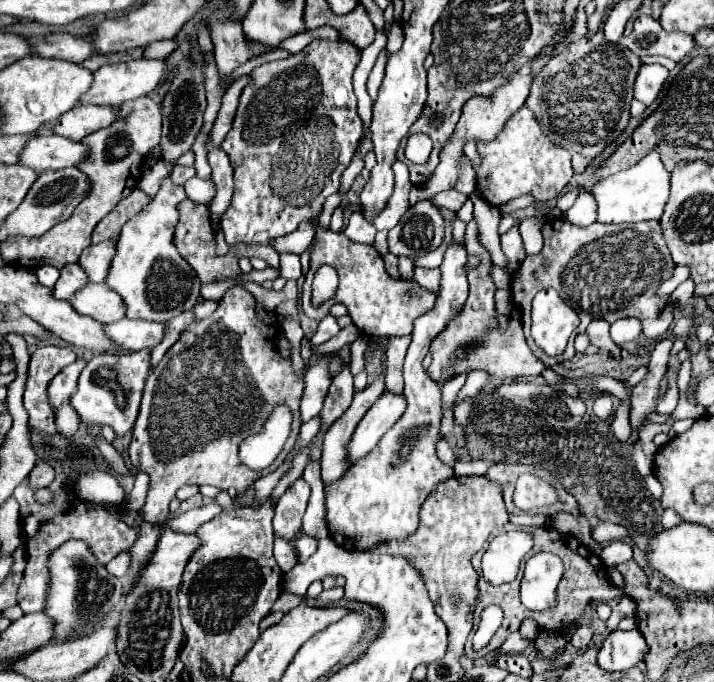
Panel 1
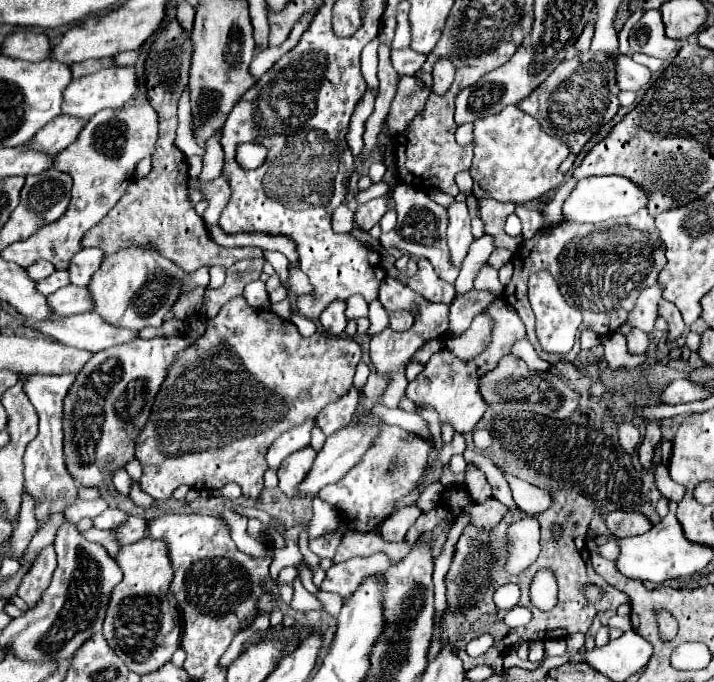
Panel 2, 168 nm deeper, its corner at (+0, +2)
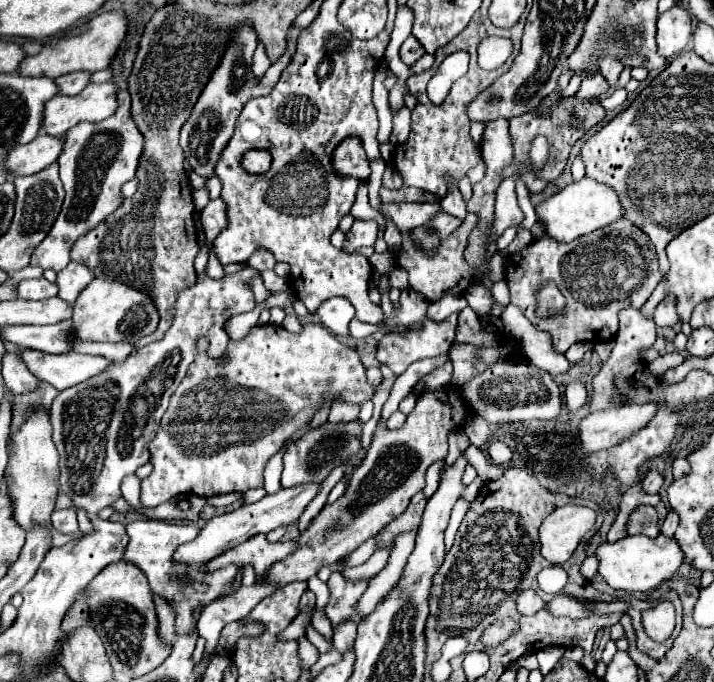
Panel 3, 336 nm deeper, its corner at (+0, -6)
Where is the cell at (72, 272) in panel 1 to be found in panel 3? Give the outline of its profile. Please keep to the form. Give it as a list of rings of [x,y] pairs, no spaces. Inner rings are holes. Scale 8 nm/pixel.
[[[45,277],[21,281],[21,283],[17,285],[19,297],[21,297],[21,299],[33,299],[33,301],[57,297],[57,291],[59,291],[57,285],[55,285],[55,283],[49,283]]]

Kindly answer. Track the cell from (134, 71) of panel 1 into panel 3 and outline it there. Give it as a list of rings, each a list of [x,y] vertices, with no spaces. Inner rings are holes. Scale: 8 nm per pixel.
[[[113,81],[107,83],[89,83],[79,95],[67,97],[67,95],[57,95],[49,105],[45,105],[45,121],[43,121],[43,131],[53,137],[63,137],[73,125],[81,121],[89,123],[99,123],[107,117],[111,117],[117,111],[117,85]]]

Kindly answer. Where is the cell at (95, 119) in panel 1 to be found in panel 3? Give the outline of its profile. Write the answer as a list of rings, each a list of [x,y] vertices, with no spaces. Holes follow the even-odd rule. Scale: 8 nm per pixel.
[[[39,133],[29,145],[19,145],[9,153],[3,165],[13,175],[33,175],[57,161],[63,149],[63,139],[47,133]]]

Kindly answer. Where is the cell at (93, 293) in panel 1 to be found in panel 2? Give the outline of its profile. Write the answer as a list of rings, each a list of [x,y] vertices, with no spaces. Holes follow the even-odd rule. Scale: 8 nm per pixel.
[[[65,285],[57,293],[47,297],[47,305],[55,317],[69,317],[69,315],[91,311],[93,301],[91,295],[85,291],[85,287]]]

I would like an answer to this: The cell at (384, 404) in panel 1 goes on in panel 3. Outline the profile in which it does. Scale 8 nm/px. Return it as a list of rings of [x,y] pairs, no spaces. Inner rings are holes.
[[[303,483],[303,485],[291,487],[291,489],[281,489],[273,495],[265,495],[261,501],[251,503],[251,505],[241,505],[239,509],[235,509],[231,513],[217,515],[203,525],[203,529],[195,541],[181,545],[173,557],[175,557],[175,561],[181,561],[181,563],[193,563],[193,561],[195,563],[207,563],[207,561],[215,559],[217,555],[241,545],[243,541],[247,541],[249,537],[253,537],[257,533],[265,535],[271,529],[289,527],[301,517],[305,507],[317,497],[319,491],[321,491],[321,483]]]

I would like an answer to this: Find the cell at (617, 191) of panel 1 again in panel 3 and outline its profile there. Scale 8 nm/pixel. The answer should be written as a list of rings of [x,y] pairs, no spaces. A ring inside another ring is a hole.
[[[583,177],[579,183],[567,185],[563,191],[545,199],[535,209],[537,209],[539,221],[545,223],[545,231],[549,233],[549,237],[553,237],[557,241],[573,241],[595,229],[607,227],[625,215],[625,209],[621,205],[617,193],[609,185],[591,181],[587,177]]]

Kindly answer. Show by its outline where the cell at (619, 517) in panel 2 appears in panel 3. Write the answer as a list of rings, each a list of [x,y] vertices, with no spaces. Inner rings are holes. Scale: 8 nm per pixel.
[[[641,505],[629,515],[627,535],[633,535],[633,533],[641,533],[641,535],[649,535],[649,537],[657,537],[659,535],[657,513],[655,513],[653,507]]]

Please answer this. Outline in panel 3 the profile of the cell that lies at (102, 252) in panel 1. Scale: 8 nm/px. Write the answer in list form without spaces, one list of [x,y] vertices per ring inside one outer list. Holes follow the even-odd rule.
[[[71,261],[63,271],[57,273],[57,287],[59,287],[59,297],[69,301],[71,305],[79,297],[79,293],[93,281],[93,271],[87,265]]]

